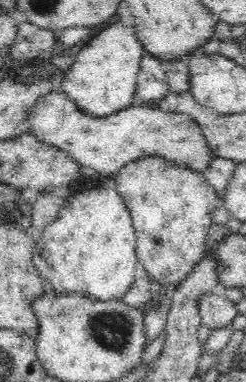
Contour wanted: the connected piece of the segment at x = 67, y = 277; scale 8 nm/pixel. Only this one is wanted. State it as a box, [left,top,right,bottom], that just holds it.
[32,182,136,302]

